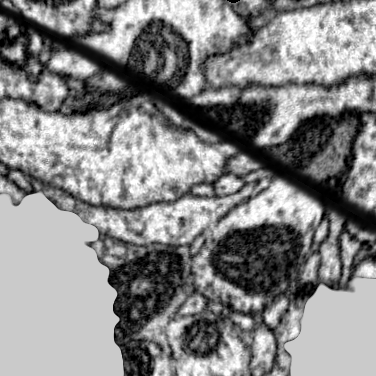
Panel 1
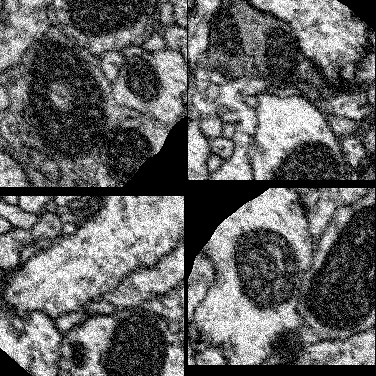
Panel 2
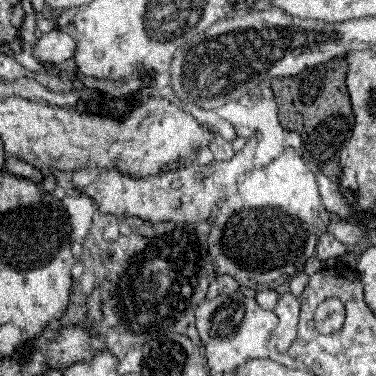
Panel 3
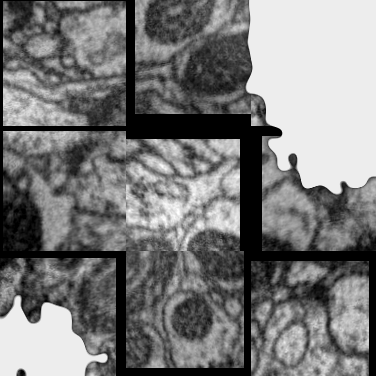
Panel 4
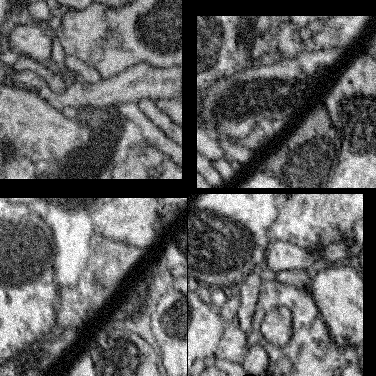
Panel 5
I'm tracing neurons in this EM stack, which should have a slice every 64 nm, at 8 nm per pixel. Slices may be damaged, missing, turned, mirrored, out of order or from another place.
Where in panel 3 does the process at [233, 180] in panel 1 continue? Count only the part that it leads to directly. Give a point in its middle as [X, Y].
[222, 150]

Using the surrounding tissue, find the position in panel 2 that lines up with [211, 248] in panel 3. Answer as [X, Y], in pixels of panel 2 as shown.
[74, 42]

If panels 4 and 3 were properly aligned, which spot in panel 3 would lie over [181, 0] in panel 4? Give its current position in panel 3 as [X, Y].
[174, 2]

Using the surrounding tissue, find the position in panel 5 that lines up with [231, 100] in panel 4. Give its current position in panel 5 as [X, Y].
[243, 141]

